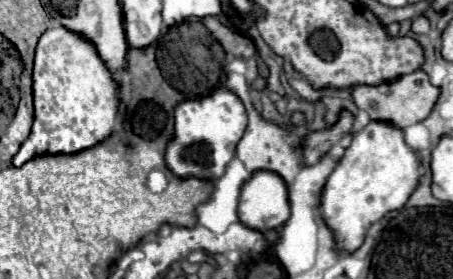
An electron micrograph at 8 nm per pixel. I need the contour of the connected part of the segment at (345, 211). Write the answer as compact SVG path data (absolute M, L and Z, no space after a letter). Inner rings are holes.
M369 122L363 130L355 132L351 146L325 184L321 202L323 220L335 236L335 250L353 254L361 248L371 224L379 222L391 210L399 210L417 182L415 152L405 144L399 128L387 122Z

